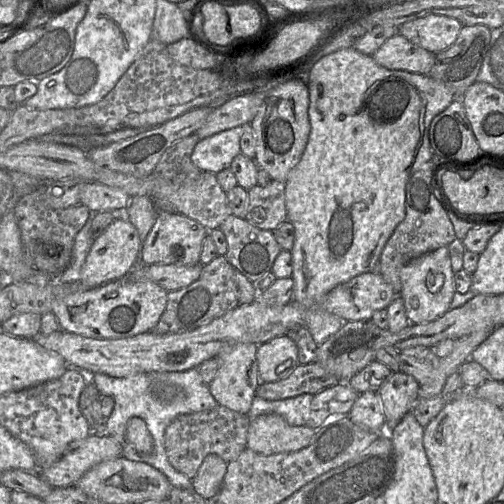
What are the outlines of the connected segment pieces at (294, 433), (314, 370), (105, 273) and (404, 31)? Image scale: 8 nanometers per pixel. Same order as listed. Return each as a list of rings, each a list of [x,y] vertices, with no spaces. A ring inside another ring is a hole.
[[[263,414],[249,423],[247,448],[262,455],[294,452],[309,445],[315,430],[291,426],[278,414]]]
[[[318,362],[298,365],[287,377],[276,382],[260,383],[255,396],[265,400],[283,400],[301,394],[315,395],[338,384],[339,379]]]
[[[115,219],[106,230],[93,241],[81,269],[79,283],[82,288],[93,289],[128,275],[140,261],[142,244],[143,242],[139,237],[137,229],[129,220],[123,221]]]
[[[430,14],[402,24],[399,34],[413,44],[438,54],[456,41],[462,26],[454,18]]]

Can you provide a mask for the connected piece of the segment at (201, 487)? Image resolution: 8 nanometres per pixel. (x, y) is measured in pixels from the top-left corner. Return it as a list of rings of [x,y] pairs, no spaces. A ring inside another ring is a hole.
[[[216,454],[207,455],[191,480],[194,492],[205,501],[214,501],[227,470],[227,463]]]

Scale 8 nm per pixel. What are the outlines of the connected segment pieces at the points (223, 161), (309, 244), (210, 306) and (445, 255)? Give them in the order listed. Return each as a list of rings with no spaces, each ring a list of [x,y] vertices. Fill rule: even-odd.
[[[238,126],[200,139],[192,152],[192,163],[201,171],[215,175],[229,169],[233,159],[241,154],[240,139],[243,132],[244,127]]]
[[[354,47],[340,49],[325,55],[303,69],[295,77],[305,79],[309,92],[308,117],[311,130],[305,151],[299,163],[291,170],[285,181],[285,205],[287,221],[294,227],[294,244],[292,255],[292,279],[294,282],[292,301],[305,309],[304,325],[319,346],[336,333],[344,321],[321,307],[322,298],[337,285],[349,281],[366,272],[378,272],[378,264],[383,248],[397,225],[405,218],[405,190],[410,176],[424,164],[430,163],[434,153],[429,141],[429,126],[433,118],[444,111],[456,96],[442,82],[429,75],[417,74],[405,70],[389,70],[375,62],[372,56],[357,51]]]
[[[217,256],[202,266],[199,278],[189,286],[167,293],[167,303],[157,325],[152,330],[157,334],[184,333],[204,326],[239,305],[236,269],[225,256]]]
[[[447,246],[410,260],[401,268],[399,276],[401,291],[398,296],[404,301],[406,316],[411,324],[433,321],[450,309],[456,290]]]

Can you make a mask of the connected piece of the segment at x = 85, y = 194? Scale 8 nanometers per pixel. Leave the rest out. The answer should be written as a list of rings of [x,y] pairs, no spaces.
[[[86,183],[80,192],[80,204],[85,205],[91,213],[127,208],[131,199],[132,198],[123,190],[100,183]]]

